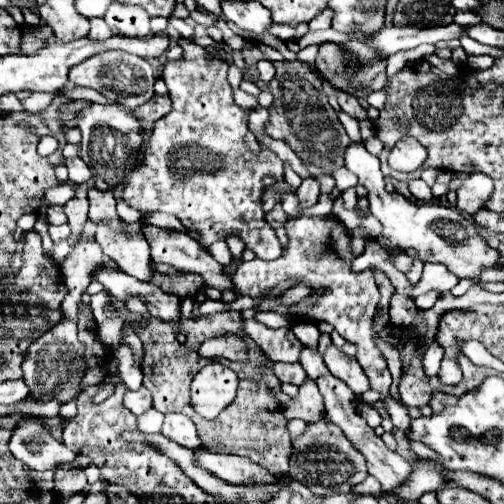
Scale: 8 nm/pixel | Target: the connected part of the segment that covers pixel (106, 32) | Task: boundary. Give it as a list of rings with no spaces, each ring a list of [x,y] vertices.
[[[89,18],[89,22],[91,22],[91,30],[89,30],[91,40],[107,40],[111,36],[111,30],[103,18]]]

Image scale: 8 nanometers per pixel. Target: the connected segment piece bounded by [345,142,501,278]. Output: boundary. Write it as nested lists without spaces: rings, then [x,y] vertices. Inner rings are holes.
[[[349,142],[345,150],[345,168],[357,174],[359,184],[369,190],[369,206],[373,216],[383,224],[383,234],[379,238],[381,246],[399,246],[403,250],[415,248],[423,262],[439,262],[449,268],[457,278],[477,278],[483,270],[501,268],[499,250],[491,248],[485,238],[473,230],[473,222],[469,222],[461,212],[453,212],[445,206],[437,204],[415,204],[403,198],[401,194],[389,194],[383,184],[383,174],[379,170],[379,158],[371,156],[363,142]]]

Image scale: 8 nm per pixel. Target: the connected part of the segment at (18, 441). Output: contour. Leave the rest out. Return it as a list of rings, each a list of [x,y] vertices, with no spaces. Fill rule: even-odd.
[[[25,418],[15,426],[9,450],[31,470],[57,470],[75,458],[75,452],[53,438],[49,428],[37,418]]]

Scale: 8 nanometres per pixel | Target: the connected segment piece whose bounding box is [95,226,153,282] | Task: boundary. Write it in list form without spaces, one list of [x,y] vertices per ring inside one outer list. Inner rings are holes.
[[[97,226],[95,240],[101,246],[105,260],[111,260],[119,266],[121,272],[135,276],[141,282],[151,282],[151,258],[149,258],[149,244],[139,232],[129,232],[129,236],[113,236],[109,228]]]

